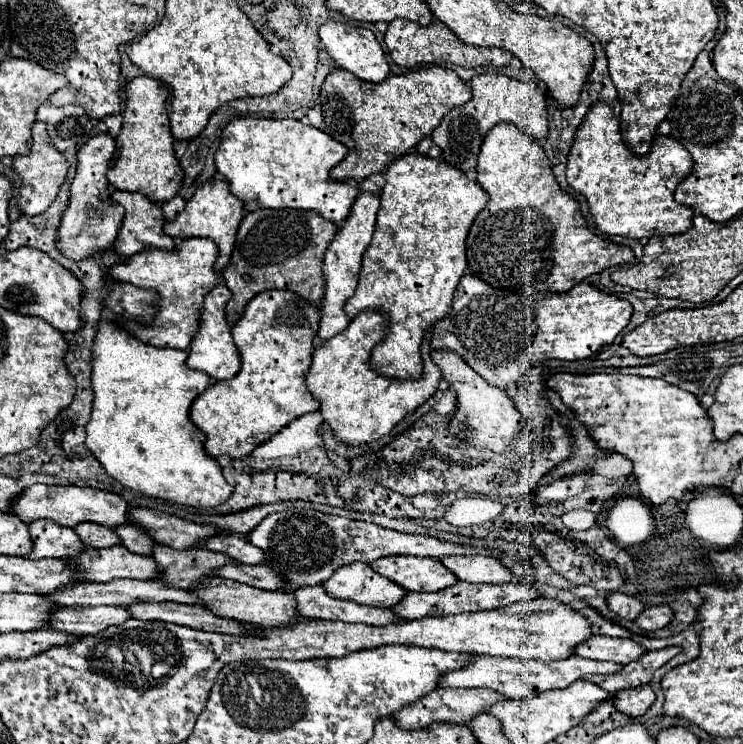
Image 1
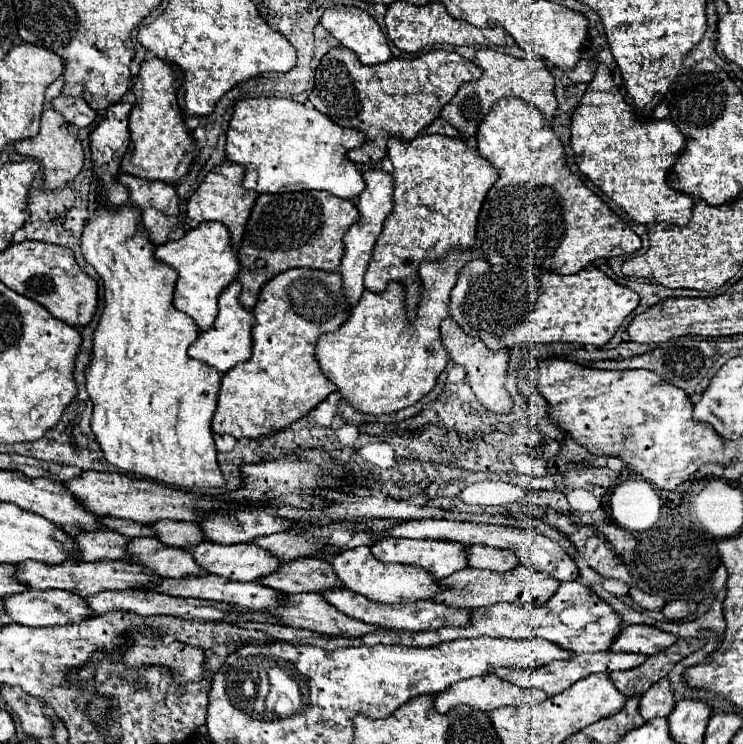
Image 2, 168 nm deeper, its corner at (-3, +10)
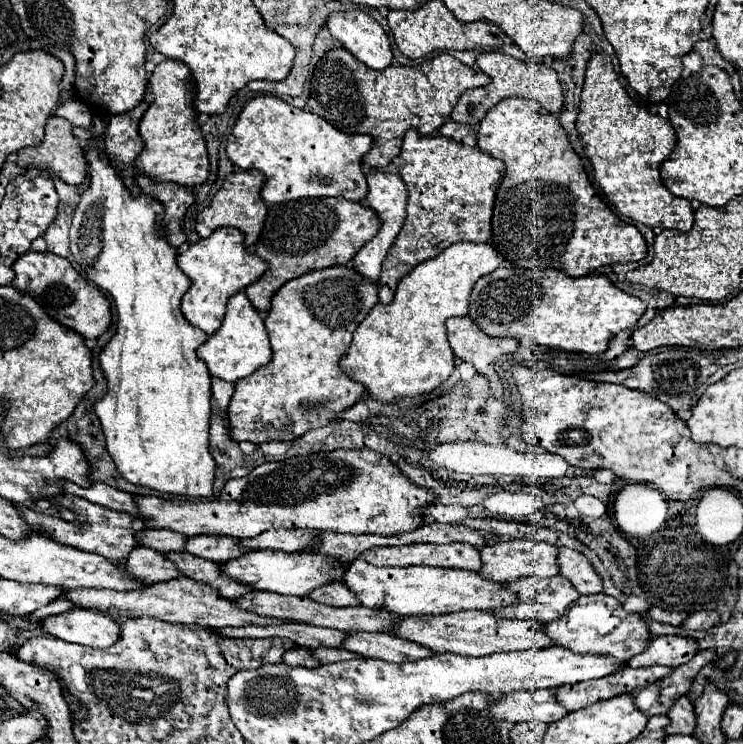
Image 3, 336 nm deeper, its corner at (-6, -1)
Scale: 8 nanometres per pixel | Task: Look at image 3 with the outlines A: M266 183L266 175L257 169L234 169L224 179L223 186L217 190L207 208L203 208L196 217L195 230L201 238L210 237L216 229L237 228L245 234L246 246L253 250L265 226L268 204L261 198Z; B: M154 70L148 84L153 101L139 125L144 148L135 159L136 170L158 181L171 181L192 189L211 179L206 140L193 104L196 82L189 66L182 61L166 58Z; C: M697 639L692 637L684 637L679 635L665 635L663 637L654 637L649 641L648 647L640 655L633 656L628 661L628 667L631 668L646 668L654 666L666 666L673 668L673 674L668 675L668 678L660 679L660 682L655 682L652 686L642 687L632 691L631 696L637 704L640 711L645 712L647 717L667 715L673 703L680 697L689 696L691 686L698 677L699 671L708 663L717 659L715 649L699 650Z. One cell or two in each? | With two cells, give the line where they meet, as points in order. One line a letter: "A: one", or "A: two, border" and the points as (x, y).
A: one
B: one
C: two, border (700, 650), (688, 661), (673, 668)

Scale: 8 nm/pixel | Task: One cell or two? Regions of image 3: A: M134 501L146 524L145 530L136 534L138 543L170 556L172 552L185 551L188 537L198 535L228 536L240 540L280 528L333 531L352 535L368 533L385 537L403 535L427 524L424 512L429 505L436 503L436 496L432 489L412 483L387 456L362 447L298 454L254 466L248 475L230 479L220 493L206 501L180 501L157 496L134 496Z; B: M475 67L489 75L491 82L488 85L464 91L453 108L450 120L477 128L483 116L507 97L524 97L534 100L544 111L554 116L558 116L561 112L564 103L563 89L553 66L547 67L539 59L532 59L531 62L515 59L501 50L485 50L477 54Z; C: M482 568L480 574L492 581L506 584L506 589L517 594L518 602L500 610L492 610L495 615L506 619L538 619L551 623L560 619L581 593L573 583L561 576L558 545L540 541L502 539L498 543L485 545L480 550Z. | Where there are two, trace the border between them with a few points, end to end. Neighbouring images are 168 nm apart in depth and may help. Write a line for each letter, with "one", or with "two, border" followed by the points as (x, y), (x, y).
A: two, border (146, 528), (168, 528), (182, 532), (187, 538)
B: one
C: two, border (560, 574), (547, 577), (535, 575), (521, 576), (505, 583)

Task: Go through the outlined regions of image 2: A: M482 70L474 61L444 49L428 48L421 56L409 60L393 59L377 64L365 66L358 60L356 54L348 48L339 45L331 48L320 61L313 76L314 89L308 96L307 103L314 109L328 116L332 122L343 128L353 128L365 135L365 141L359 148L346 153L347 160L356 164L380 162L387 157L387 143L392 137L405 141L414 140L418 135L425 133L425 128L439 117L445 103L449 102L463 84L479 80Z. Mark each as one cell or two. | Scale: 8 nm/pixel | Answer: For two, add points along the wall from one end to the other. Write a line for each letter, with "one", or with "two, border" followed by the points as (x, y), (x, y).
A: one

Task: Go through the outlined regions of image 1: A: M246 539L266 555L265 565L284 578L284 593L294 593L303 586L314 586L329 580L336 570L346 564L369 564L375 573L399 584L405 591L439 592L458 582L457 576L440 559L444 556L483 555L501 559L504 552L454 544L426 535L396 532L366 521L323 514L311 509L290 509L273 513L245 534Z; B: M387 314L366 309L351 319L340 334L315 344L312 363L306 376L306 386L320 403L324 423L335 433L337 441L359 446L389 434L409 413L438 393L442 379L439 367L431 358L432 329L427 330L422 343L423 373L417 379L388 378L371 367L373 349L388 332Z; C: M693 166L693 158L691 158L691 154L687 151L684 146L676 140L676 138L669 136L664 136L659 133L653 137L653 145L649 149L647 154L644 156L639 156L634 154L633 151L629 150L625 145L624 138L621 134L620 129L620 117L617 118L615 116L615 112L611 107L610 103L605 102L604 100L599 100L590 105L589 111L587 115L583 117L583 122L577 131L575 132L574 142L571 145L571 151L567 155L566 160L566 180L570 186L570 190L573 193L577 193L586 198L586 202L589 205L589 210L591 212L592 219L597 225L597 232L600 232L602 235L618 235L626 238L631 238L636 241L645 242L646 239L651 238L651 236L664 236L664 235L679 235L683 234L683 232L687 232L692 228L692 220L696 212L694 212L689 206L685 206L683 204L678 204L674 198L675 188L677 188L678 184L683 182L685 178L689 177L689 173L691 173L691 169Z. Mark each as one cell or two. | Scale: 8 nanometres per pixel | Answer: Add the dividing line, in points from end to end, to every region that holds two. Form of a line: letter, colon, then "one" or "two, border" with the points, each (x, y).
A: two, border (439, 559), (429, 556), (395, 553), (379, 557), (370, 565)
B: one
C: one

